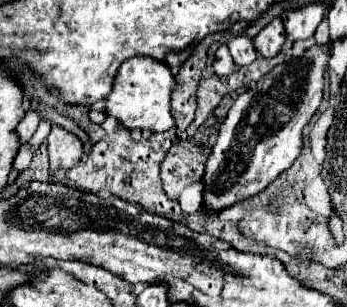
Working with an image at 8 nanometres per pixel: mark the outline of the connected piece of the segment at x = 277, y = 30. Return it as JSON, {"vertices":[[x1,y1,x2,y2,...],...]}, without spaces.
{"vertices":[[274,17,270,25,266,25,256,37,254,37,254,47,262,57,274,57,280,53,282,45,286,41,286,29,280,17]]}

